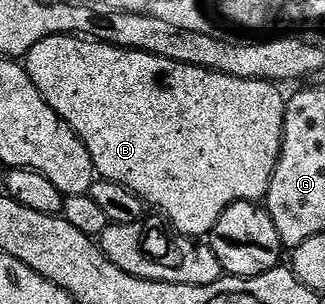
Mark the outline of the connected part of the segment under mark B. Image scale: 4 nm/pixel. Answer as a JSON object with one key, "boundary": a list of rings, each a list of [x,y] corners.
{"boundary":[[[86,37],[41,39],[37,47],[27,52],[25,68],[29,79],[33,79],[37,91],[41,91],[45,103],[49,103],[49,107],[53,107],[57,116],[83,140],[95,164],[96,174],[104,181],[121,183],[121,187],[133,191],[150,208],[152,205],[153,208],[160,209],[164,213],[162,216],[166,218],[174,232],[185,237],[206,238],[214,230],[217,219],[221,219],[223,212],[233,203],[238,201],[259,203],[266,198],[267,189],[271,185],[271,177],[275,174],[275,168],[279,162],[279,152],[283,146],[285,97],[284,94],[279,94],[278,84],[269,81],[237,79],[224,73],[214,73],[212,69],[177,63],[173,59],[161,59],[157,55],[122,49],[116,45],[106,45],[104,41],[93,41]]]}

